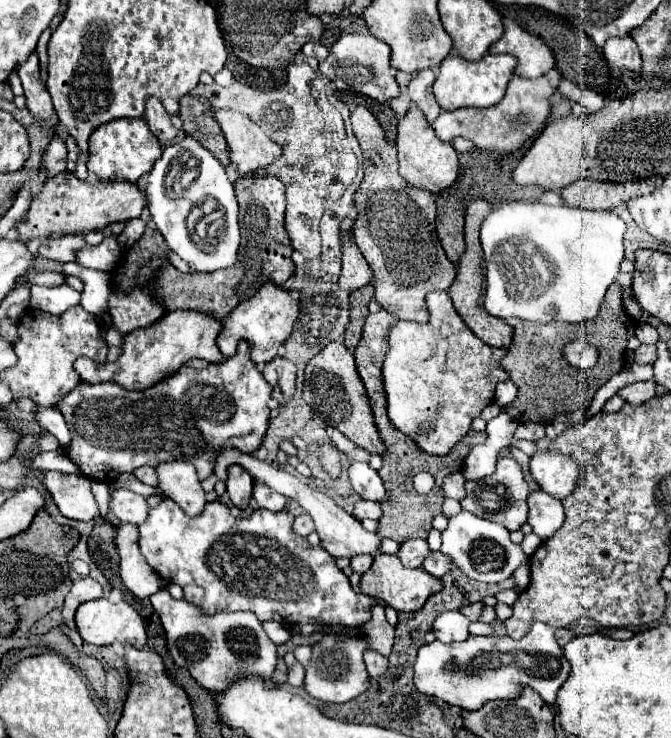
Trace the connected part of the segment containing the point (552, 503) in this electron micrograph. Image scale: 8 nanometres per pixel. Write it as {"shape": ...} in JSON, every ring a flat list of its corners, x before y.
{"shape":[[534,491,528,497,528,523,540,539,550,539,564,523,562,503,544,491]]}

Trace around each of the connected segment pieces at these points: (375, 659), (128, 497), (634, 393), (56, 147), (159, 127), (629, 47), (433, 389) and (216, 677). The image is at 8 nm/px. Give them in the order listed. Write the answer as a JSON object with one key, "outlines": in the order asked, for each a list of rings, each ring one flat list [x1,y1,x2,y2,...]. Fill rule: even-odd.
{"outlines":[[[366,649,364,651,364,663,368,667,368,675,370,677,382,675,386,671,386,667,388,667,388,659,382,657,382,653,378,653,374,649]],[[116,489,110,501,110,507,118,521,122,523,144,523,150,511,150,505,146,503,146,497,130,491,130,489]],[[640,381,636,385,628,385,628,387,620,389,620,395,628,403,634,403,634,405,646,403,646,401,650,401,654,397,654,381]],[[52,137,46,153,44,153,44,159,46,159,46,171,48,171,48,177,54,177,62,171,66,171,66,163,68,163,68,149,66,149,66,141,62,137]],[[148,97,146,99,146,111,144,111,144,119,150,127,150,131,158,137,160,143,172,141,178,135,178,129,172,125,170,115,166,113,164,105,156,99,156,97]],[[610,39,604,47,604,57,610,65,618,69,632,69,640,71,640,51,634,39]],[[432,291,426,295,426,307,430,313,428,323,420,325,400,319,392,325,388,335,390,347,382,365,382,377,390,423,428,455,442,457,470,431,472,419,478,417,482,409,494,401,496,385,508,381,510,377,500,367,500,359,506,355,506,349,496,349,482,343,456,313,448,291]],[[160,589,150,597,156,613,166,631,168,653,178,667,186,667,198,685,212,693,222,693,232,679,256,675,260,679,270,679,276,669,276,645,268,639,262,623,252,611,234,613,214,613,206,615,184,599,176,601,168,591]]]}

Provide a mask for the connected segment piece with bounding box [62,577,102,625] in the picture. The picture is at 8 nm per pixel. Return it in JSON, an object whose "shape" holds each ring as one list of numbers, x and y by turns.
{"shape":[[84,577,80,581,76,581,70,589,70,593,66,595,64,607,62,607,62,617,66,625,74,625,74,615,80,603,92,601,92,599,100,599,102,597,102,585,90,577]]}

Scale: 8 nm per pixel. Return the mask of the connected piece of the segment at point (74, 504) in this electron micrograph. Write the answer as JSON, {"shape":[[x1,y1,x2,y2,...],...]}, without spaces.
{"shape":[[46,471,42,477,44,485,52,493,60,513,78,521,104,521,98,503,90,489,90,479,80,475,64,475,58,471]]}

